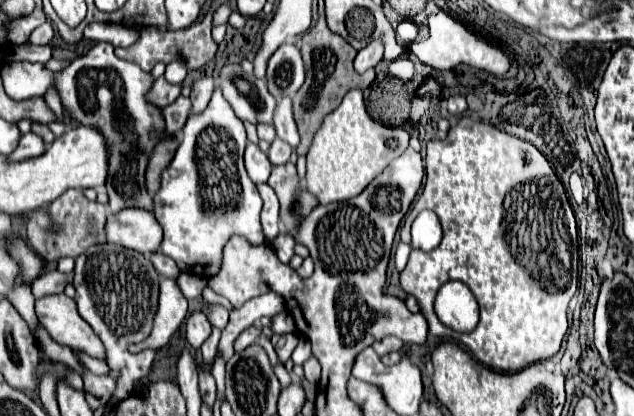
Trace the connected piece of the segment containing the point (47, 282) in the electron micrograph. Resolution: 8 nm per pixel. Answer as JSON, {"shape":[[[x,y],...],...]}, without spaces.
{"shape":[[[49,270],[33,282],[31,292],[33,292],[35,298],[43,298],[43,296],[49,296],[49,294],[61,294],[67,280],[69,280],[67,274],[61,274],[59,270]]]}

